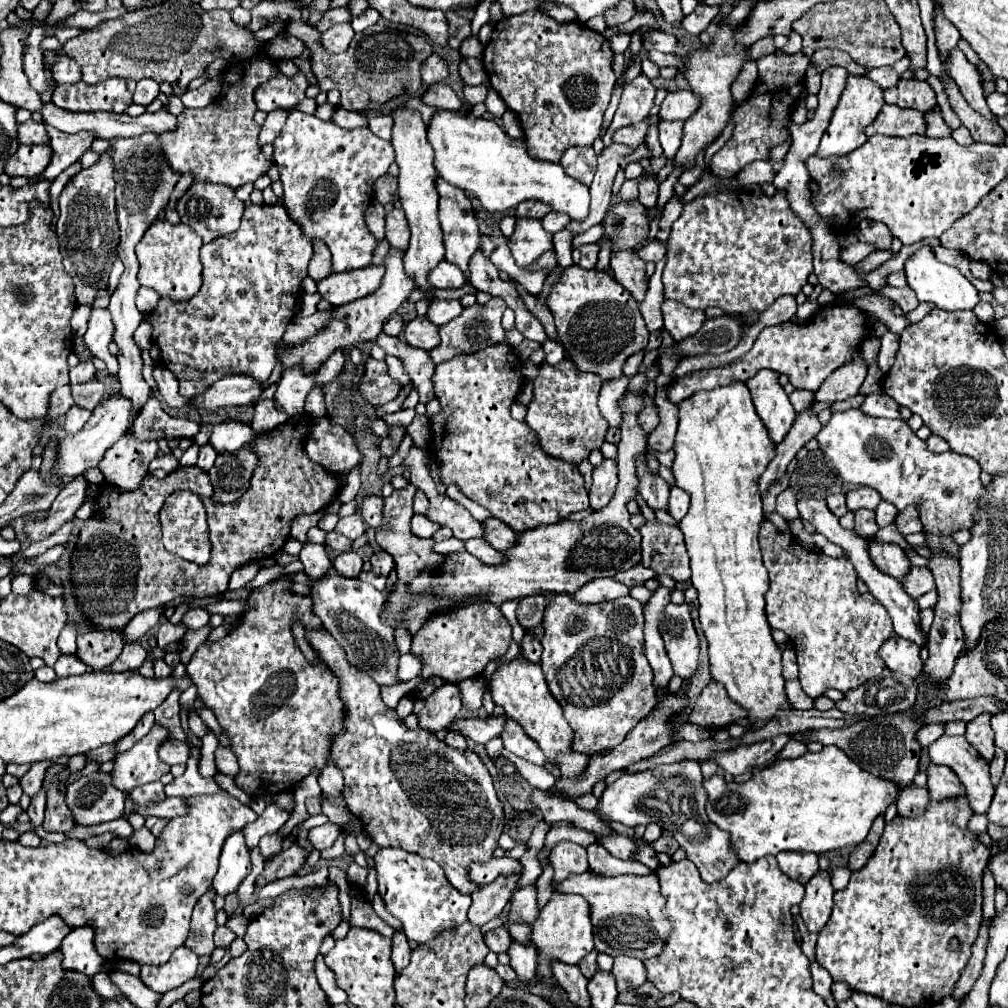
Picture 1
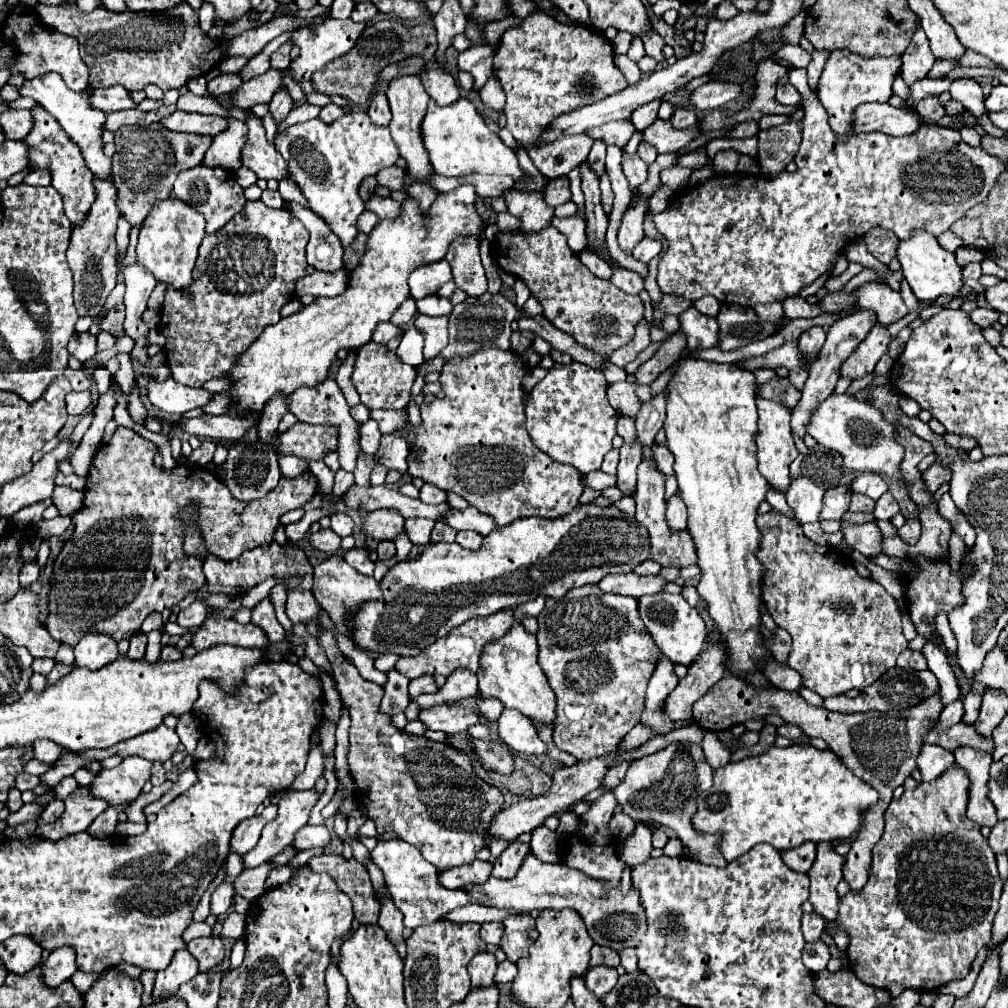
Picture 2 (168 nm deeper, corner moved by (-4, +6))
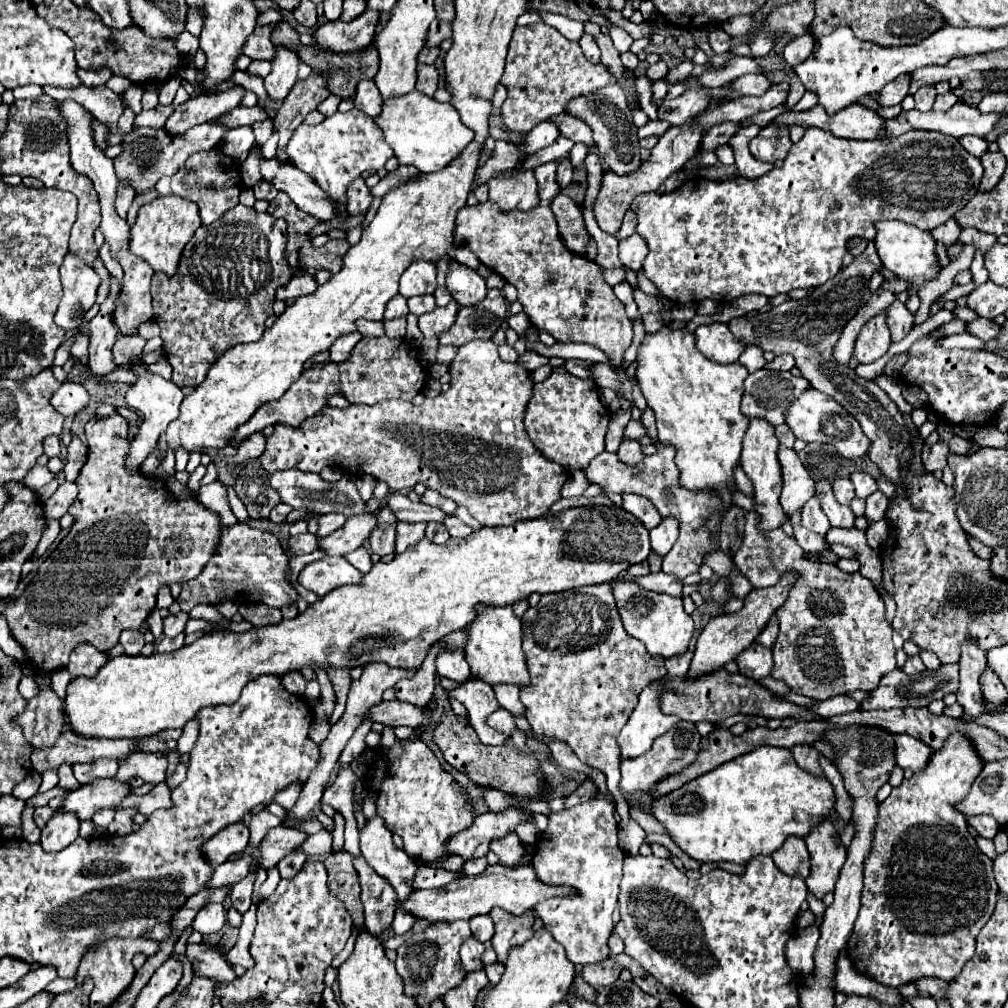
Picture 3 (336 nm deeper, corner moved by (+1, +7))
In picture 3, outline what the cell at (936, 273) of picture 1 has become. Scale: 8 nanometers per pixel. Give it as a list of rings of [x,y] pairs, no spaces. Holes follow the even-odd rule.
[[[880,221],[876,223],[876,249],[878,249],[878,255],[884,263],[886,269],[890,269],[892,273],[896,273],[898,277],[902,277],[904,281],[908,281],[908,301],[906,301],[906,307],[916,313],[916,309],[920,307],[920,297],[918,297],[918,289],[936,279],[942,271],[942,267],[938,265],[938,255],[936,255],[936,241],[932,239],[930,233],[926,231],[920,231],[918,227],[914,225],[908,225],[904,221]]]

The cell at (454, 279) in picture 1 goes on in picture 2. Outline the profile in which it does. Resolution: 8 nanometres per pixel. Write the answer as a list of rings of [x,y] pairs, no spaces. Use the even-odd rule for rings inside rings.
[[[439,260],[433,264],[419,266],[409,276],[409,292],[411,298],[419,300],[431,294],[437,294],[437,290],[451,280],[451,268],[447,266],[447,260]]]

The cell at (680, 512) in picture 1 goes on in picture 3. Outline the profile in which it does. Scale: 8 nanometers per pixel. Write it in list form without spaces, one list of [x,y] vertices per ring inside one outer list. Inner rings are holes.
[[[674,517],[662,519],[662,523],[650,531],[652,551],[656,551],[658,555],[666,555],[676,539],[678,539],[678,521]]]

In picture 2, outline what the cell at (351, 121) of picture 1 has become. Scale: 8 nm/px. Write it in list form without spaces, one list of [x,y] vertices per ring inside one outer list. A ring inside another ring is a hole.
[[[327,104],[325,108],[321,108],[321,114],[319,114],[319,118],[323,120],[323,122],[327,122],[327,124],[331,124],[331,122],[335,122],[337,118],[341,118],[345,112],[337,106],[337,104]]]

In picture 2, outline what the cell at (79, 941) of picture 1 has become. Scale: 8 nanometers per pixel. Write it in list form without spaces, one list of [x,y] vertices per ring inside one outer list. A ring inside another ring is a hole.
[[[67,948],[53,950],[51,956],[41,964],[41,980],[45,986],[55,988],[75,974],[75,954]]]

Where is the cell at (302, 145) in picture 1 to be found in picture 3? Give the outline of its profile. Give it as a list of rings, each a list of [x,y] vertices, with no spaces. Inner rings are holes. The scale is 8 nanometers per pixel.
[[[352,109],[348,113],[334,113],[326,117],[320,125],[300,125],[294,135],[290,137],[284,153],[288,155],[288,161],[310,175],[318,187],[336,201],[336,219],[346,221],[346,189],[350,181],[362,177],[364,171],[374,171],[384,167],[384,163],[394,157],[394,151],[386,141],[382,141],[382,129],[374,125],[374,119],[366,117],[362,111]]]

